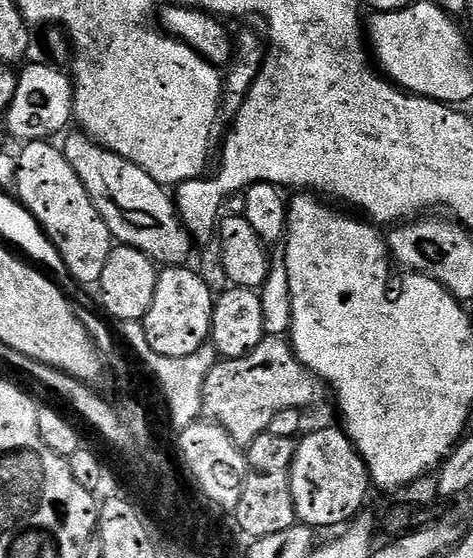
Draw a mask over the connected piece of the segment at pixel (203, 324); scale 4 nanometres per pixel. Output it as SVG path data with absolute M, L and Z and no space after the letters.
M191 266L164 267L156 276L154 301L150 301L150 309L144 315L142 324L146 341L150 349L162 357L190 357L200 346L209 342L212 333L212 309L214 296L207 288L206 282L201 277L199 270Z

